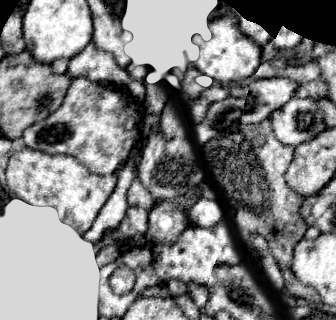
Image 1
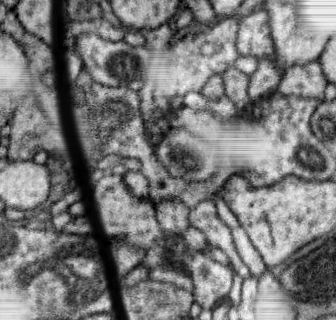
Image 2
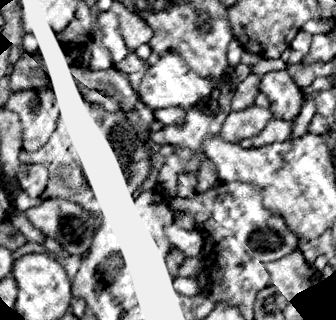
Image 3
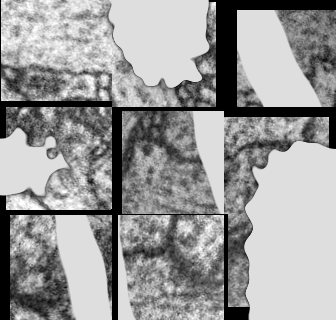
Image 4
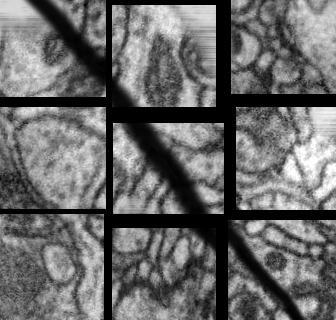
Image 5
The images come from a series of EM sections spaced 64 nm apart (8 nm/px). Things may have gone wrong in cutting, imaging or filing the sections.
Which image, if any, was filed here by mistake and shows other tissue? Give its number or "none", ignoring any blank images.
4

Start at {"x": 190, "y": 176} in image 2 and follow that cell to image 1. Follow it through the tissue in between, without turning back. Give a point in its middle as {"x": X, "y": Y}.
{"x": 170, "y": 169}

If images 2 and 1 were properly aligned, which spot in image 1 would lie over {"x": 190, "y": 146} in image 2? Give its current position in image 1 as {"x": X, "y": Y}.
{"x": 175, "y": 158}

